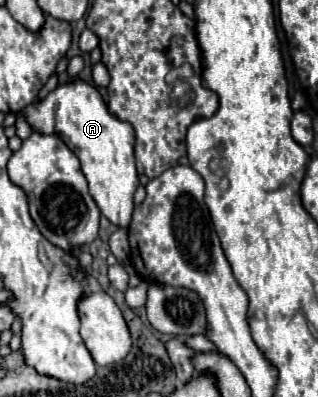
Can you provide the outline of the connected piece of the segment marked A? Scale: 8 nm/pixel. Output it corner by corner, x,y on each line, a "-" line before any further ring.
76,79
68,85
60,85
48,93
40,103
30,103
20,111
40,133
56,133
80,159
82,173
88,181
90,195
100,207
102,215
118,227
128,227
134,211
134,193
138,187
138,169
134,155
134,129
130,123
118,121
110,115
102,95
96,87

